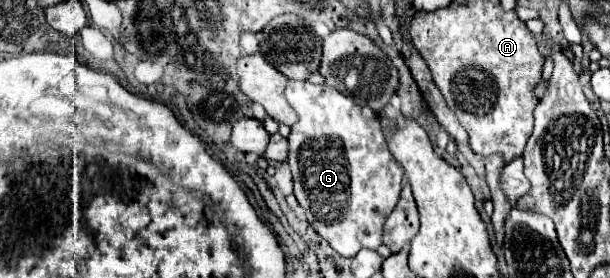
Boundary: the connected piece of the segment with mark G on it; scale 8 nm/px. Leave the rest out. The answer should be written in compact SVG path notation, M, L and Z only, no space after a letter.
M288 81L286 99L300 117L288 137L288 165L294 177L294 195L304 207L308 223L342 257L354 257L360 249L378 249L382 245L384 221L400 199L404 177L404 169L400 169L400 163L392 157L386 145L378 115L368 107L356 105L338 89L328 85L312 85L308 81Z

